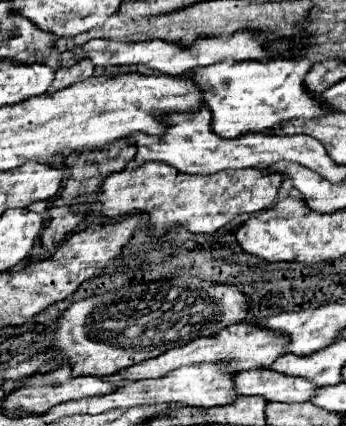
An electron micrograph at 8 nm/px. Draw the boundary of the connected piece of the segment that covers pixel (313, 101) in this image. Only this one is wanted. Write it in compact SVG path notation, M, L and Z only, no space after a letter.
M275 58L267 62L257 62L257 60L223 60L205 68L195 68L191 70L191 80L193 84L203 92L203 104L211 110L211 130L219 134L221 138L237 138L247 132L265 132L273 128L279 122L289 122L293 118L309 120L309 118L319 118L325 114L323 104L319 104L317 98L311 98L303 86L303 78L309 72L311 62L309 60L289 60L289 58Z

